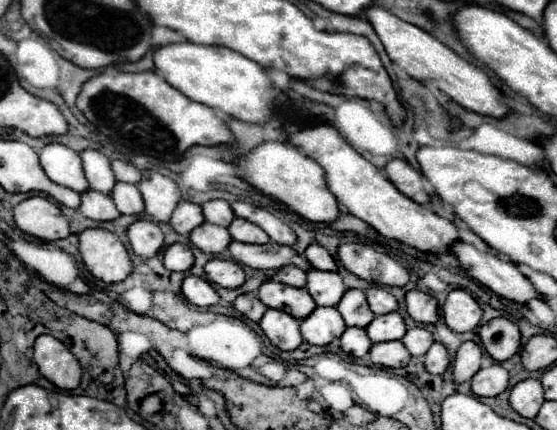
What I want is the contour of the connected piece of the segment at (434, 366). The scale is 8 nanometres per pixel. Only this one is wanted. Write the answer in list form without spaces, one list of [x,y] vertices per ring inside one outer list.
[[[433,343],[429,351],[423,355],[425,369],[433,375],[441,375],[449,367],[449,353],[441,343]]]

